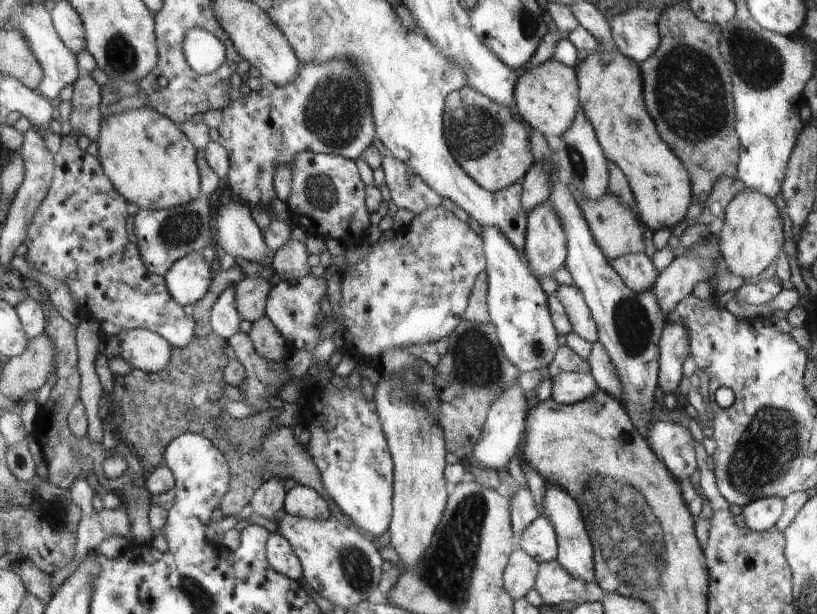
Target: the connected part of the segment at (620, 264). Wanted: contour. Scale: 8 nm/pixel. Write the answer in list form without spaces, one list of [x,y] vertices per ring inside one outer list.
[[[630,253],[619,256],[618,258],[608,259],[611,265],[615,267],[616,274],[620,275],[629,287],[640,294],[648,288],[653,288],[659,272],[654,268],[652,259],[646,256],[646,253]]]

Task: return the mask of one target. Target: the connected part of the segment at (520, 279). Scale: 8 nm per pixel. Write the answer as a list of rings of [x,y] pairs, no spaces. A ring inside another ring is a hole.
[[[496,226],[482,227],[483,246],[487,258],[487,309],[491,323],[498,331],[500,346],[508,360],[518,368],[518,372],[532,372],[546,368],[555,358],[558,348],[558,334],[552,326],[553,318],[548,312],[548,298],[542,292],[540,282],[530,274],[526,263],[515,246]]]

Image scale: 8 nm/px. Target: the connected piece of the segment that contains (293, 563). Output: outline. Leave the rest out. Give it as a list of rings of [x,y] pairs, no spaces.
[[[276,532],[271,533],[271,537],[268,538],[267,542],[268,562],[280,574],[302,582],[303,566],[299,558],[296,558],[297,554],[294,554],[294,551],[290,548],[288,539],[284,538],[284,535]]]

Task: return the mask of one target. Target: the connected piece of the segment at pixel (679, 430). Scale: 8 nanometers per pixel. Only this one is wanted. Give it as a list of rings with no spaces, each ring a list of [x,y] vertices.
[[[652,420],[646,436],[676,479],[686,480],[696,471],[696,442],[683,425]]]

